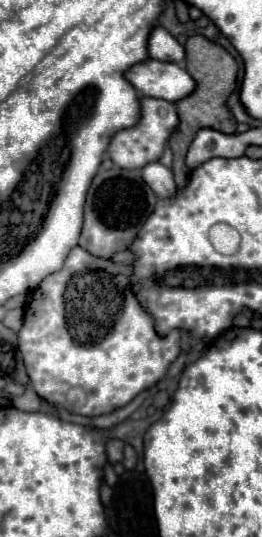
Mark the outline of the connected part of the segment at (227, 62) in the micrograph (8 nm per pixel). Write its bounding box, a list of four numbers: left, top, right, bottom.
[170,36,238,188]

